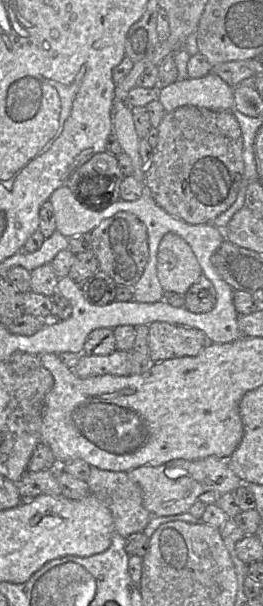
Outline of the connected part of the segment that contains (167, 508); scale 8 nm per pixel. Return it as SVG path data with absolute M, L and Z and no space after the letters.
M209 456L198 460L174 459L159 466L140 466L127 473L129 478L141 488L143 506L152 516L171 516L186 513L201 494L207 491L214 491L218 495L234 492L243 483L229 467L229 457Z

